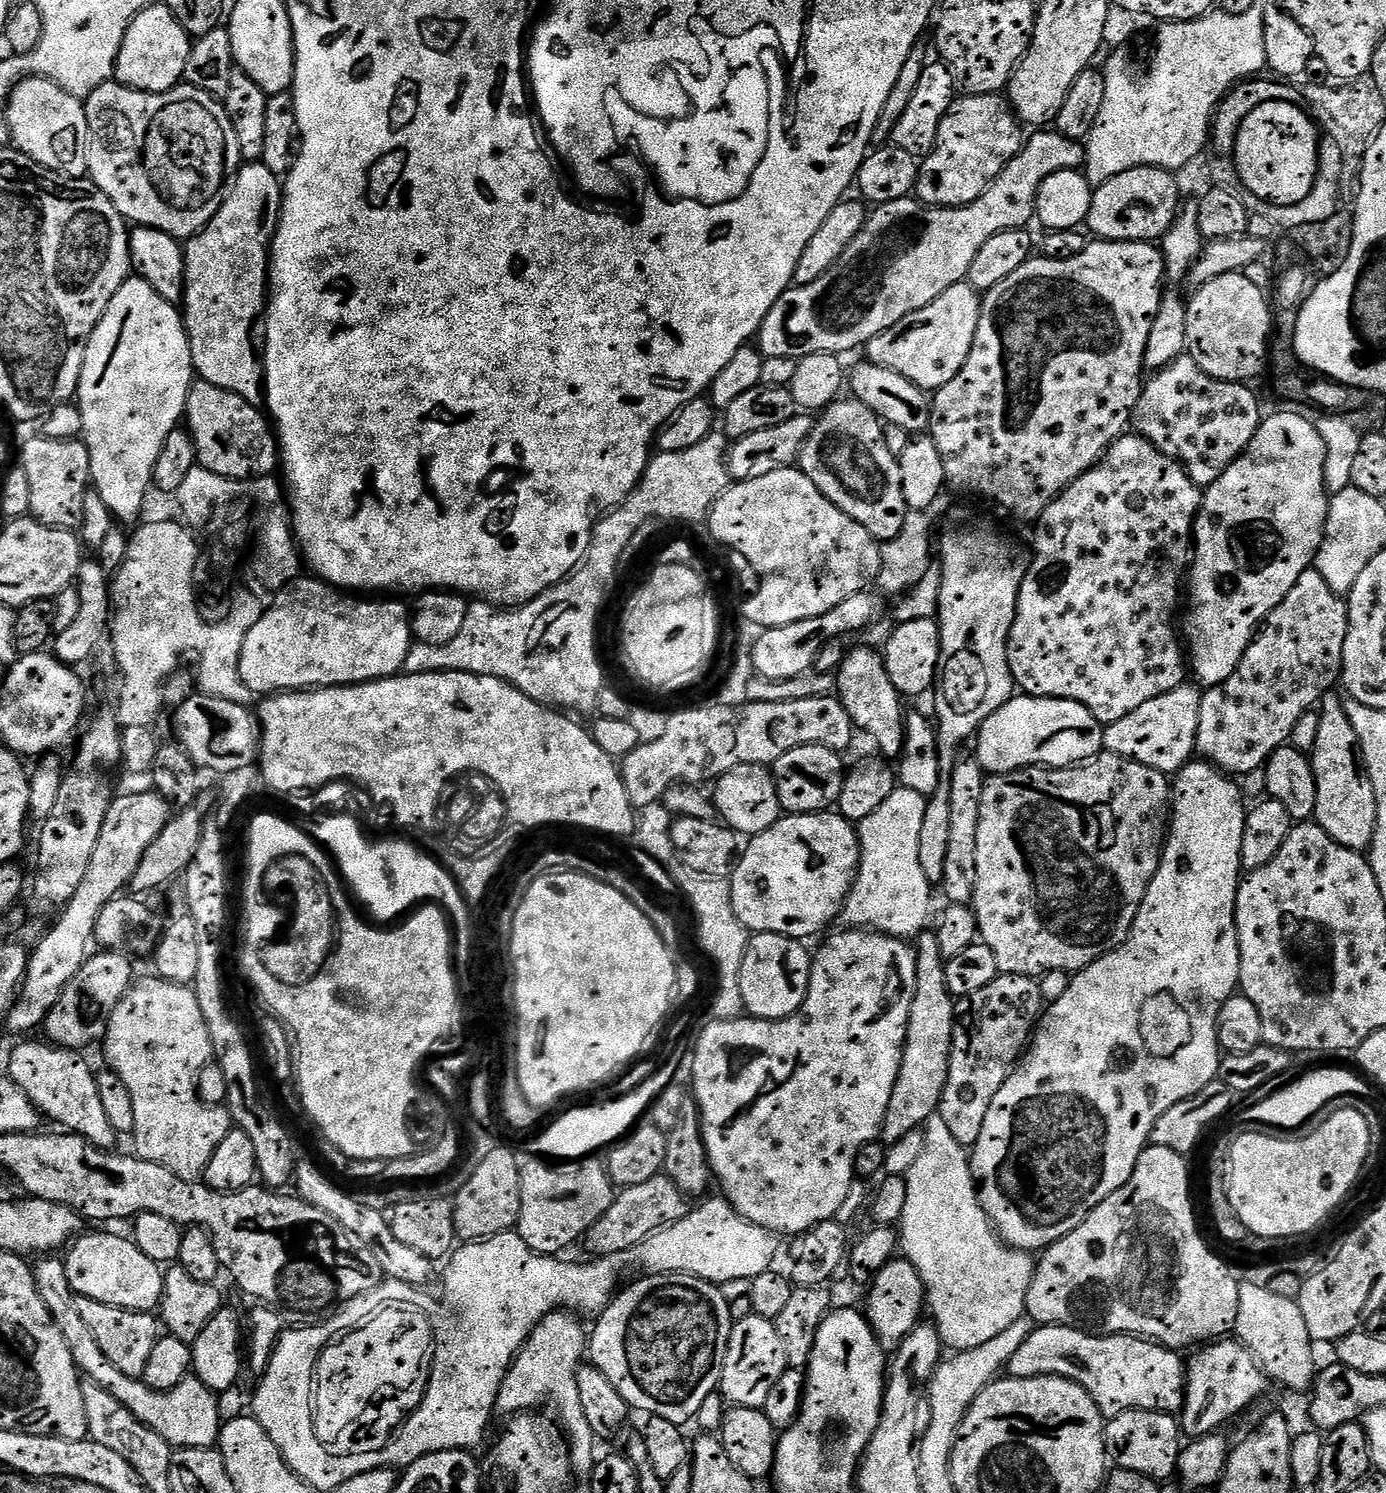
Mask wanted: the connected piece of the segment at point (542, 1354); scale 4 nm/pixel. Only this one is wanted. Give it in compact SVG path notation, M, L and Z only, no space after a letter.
M557 1310L546 1314L546 1318L542 1318L542 1322L538 1322L534 1326L534 1330L528 1336L526 1341L520 1348L520 1353L516 1355L512 1365L508 1367L508 1372L504 1376L504 1381L500 1387L500 1393L496 1399L496 1412L504 1415L504 1418L511 1418L522 1412L530 1412L533 1410L543 1409L543 1404L553 1404L560 1411L558 1415L559 1423L562 1425L570 1445L572 1454L572 1467L577 1473L587 1473L589 1469L595 1465L598 1459L598 1441L594 1430L590 1430L590 1422L586 1418L586 1410L582 1410L582 1398L578 1395L578 1378L577 1372L582 1367L582 1361L586 1356L586 1328L582 1325L581 1317L571 1310Z

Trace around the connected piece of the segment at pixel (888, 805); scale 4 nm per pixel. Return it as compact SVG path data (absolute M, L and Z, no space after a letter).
M898 786L870 818L859 821L860 870L844 903L845 925L882 932L905 942L911 941L911 936L919 937L929 927L934 888L922 874L922 862L918 862L918 838L927 805L926 797L918 790Z

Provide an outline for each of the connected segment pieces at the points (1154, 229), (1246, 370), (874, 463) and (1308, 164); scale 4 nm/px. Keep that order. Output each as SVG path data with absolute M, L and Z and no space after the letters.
M1138 166L1134 170L1126 170L1122 174L1114 174L1110 182L1102 182L1095 185L1090 202L1090 214L1086 221L1086 228L1093 237L1102 240L1146 240L1149 242L1163 241L1164 236L1170 230L1170 226L1176 221L1176 215L1182 210L1180 204L1180 188L1171 171L1166 168L1151 168L1150 166Z
M1238 272L1214 278L1192 294L1192 300L1190 298L1187 303L1185 347L1211 377L1246 382L1261 370L1263 364L1265 367L1272 320L1264 295L1263 289Z
M841 398L815 417L798 467L838 510L866 526L876 541L893 539L902 530L909 507L902 494L900 462L886 446L884 424L860 400Z
M1266 102L1258 106L1258 110L1250 110L1250 114L1246 114L1246 118L1240 121L1234 149L1234 163L1246 190L1250 190L1250 194L1262 198L1276 208L1302 202L1302 198L1306 198L1306 194L1314 190L1316 181L1316 167L1320 157L1320 136L1316 131L1318 131L1316 121L1300 104Z

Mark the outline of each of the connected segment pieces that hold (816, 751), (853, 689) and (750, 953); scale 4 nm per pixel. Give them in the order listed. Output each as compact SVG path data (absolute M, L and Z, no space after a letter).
M798 746L790 754L782 754L770 771L776 780L778 802L785 813L805 816L811 812L827 812L839 805L846 775L841 753L826 746Z
M872 648L854 649L840 664L834 692L840 697L842 706L846 706L857 729L863 735L865 732L876 743L876 748L880 751L877 753L881 757L896 758L903 753L906 727L905 701L894 686L894 682L890 682L890 674L884 665L883 655L877 649L876 652Z
M757 932L749 939L746 954L742 958L740 985L742 986L742 1002L744 1012L753 1020L785 1020L790 1018L802 1006L810 986L812 973L812 956L804 949L805 945L782 934L773 932Z

